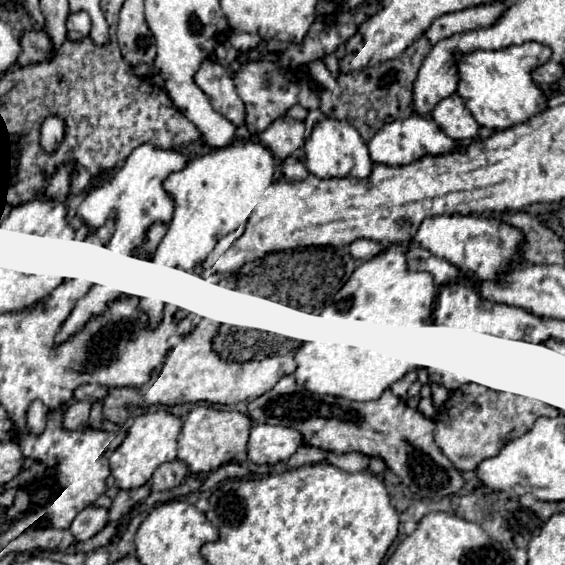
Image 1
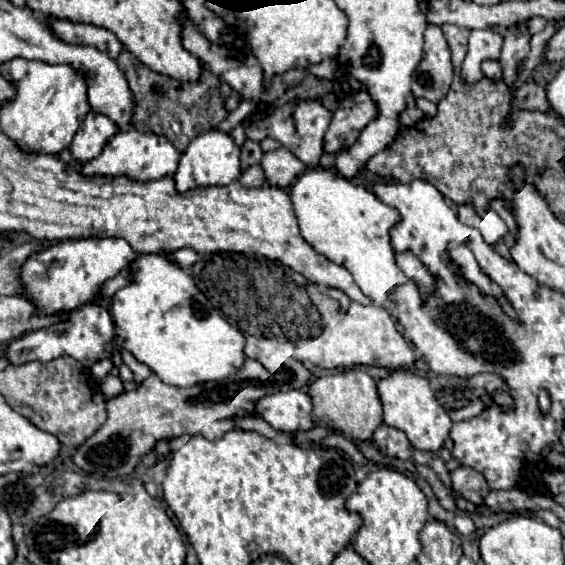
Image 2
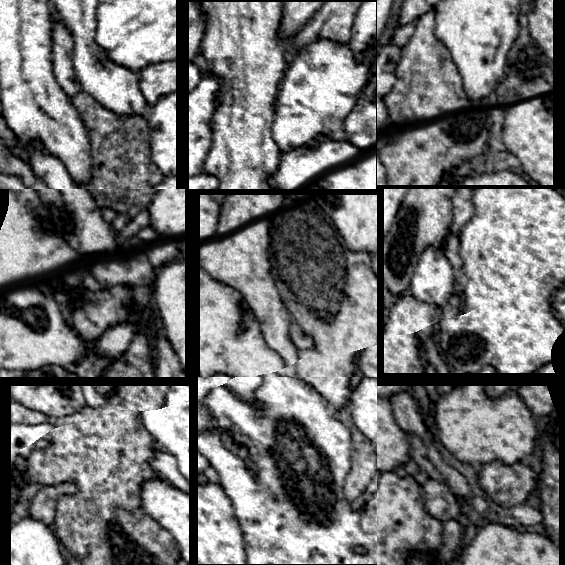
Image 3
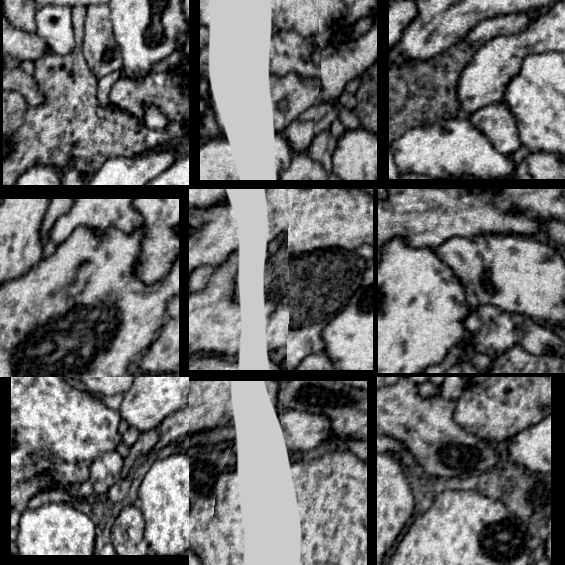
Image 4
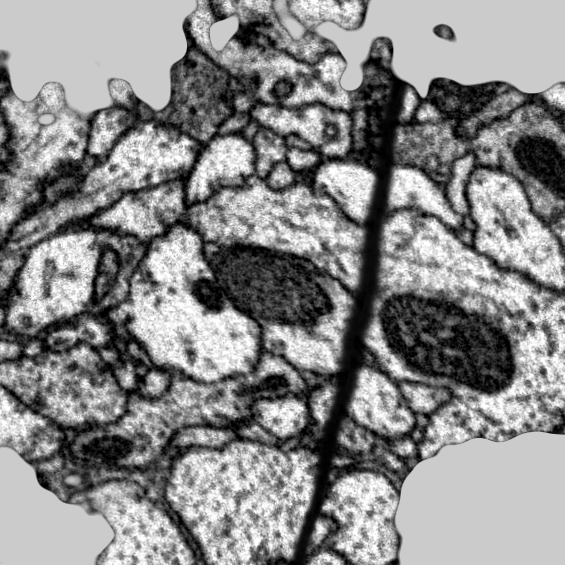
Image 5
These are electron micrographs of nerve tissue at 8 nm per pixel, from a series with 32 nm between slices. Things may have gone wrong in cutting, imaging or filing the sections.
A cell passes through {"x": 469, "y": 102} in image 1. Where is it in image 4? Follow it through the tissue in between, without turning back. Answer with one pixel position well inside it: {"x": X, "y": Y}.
{"x": 552, "y": 113}

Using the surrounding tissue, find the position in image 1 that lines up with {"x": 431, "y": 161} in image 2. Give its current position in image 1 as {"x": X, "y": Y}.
{"x": 137, "y": 123}

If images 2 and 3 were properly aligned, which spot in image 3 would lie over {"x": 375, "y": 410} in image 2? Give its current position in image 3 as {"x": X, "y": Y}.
{"x": 380, "y": 391}

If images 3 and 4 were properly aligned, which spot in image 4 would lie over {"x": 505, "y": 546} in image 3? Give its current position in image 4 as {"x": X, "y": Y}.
{"x": 78, "y": 544}

